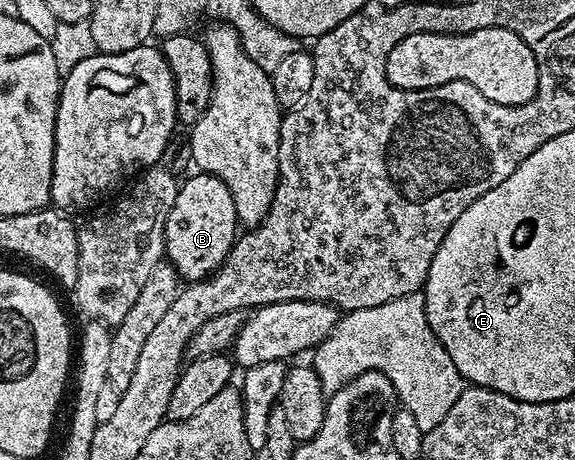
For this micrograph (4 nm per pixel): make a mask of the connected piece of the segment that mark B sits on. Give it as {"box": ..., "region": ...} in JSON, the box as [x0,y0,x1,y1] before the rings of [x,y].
{"box":[164,173,240,281],"region":[[[194,173],[185,182],[179,186],[176,201],[166,218],[164,255],[183,280],[197,281],[213,275],[226,260],[240,224],[232,193],[228,193],[224,181],[214,175]]]}

